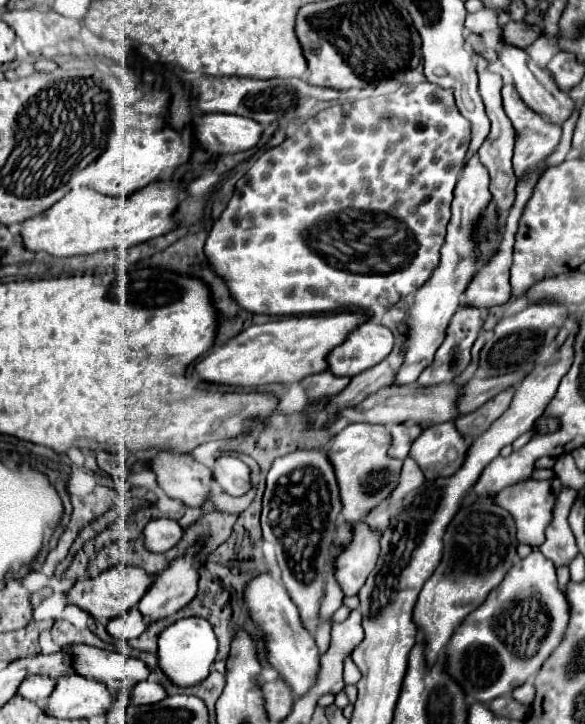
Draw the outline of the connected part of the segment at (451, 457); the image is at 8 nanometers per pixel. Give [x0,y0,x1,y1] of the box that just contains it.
[410,422,466,478]

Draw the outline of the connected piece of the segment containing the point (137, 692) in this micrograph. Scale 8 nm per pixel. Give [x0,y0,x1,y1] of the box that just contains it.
[132,680,168,704]

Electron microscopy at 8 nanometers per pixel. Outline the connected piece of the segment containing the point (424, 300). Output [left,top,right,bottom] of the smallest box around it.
[394,154,492,384]

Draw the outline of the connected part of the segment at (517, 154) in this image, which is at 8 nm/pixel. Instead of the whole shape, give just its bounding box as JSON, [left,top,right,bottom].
[502,82,562,178]

